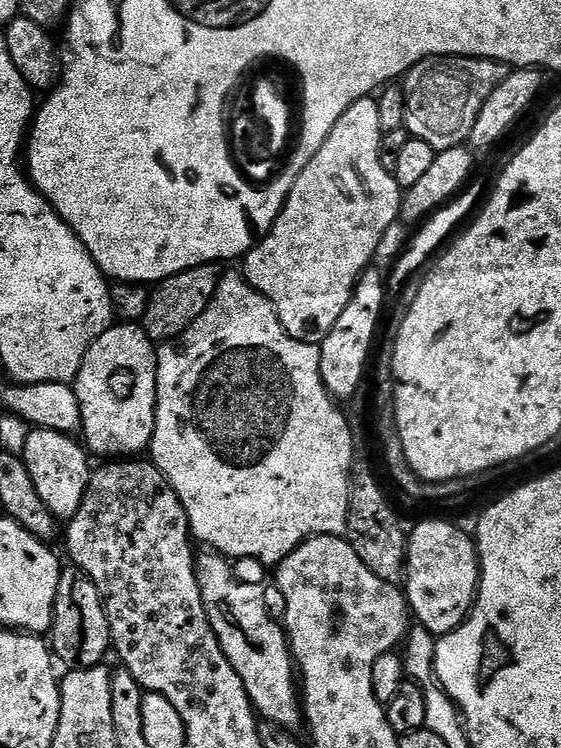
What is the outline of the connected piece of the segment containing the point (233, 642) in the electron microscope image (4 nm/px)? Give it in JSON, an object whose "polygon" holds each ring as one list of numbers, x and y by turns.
{"polygon":[[211,550,201,551,196,557,196,577,210,626,230,666,238,670,238,678,242,678,242,686,246,686,253,709,269,724,299,729,302,700,298,695,298,676,288,649,288,637,283,627,272,621,263,590,256,584,239,580,232,567,234,564,229,557]]}

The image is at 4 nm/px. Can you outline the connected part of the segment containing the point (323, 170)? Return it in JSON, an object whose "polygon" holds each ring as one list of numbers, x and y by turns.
{"polygon":[[365,98,350,105,322,142,322,150,298,174,274,226,243,257,244,279,274,306,289,334,307,344,319,346,334,330,334,322,342,318,360,276,375,261,372,259,384,240,384,231,401,215,402,189,396,177,382,166,381,141,376,102]]}

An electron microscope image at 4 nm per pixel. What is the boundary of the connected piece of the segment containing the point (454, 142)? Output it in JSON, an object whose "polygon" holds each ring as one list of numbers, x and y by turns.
{"polygon":[[429,56,403,77,402,87,406,98,404,128,415,139,430,142,437,152,461,147,471,137,472,127,486,98,490,98,490,94,507,78,509,71,509,65,499,64,497,60,477,60,474,56]]}

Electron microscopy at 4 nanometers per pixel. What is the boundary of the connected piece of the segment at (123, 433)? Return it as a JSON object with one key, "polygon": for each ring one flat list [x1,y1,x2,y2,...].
{"polygon":[[136,322,113,323,90,346,74,387,82,410,83,443,93,457,136,458,152,443,156,416,157,349]]}

